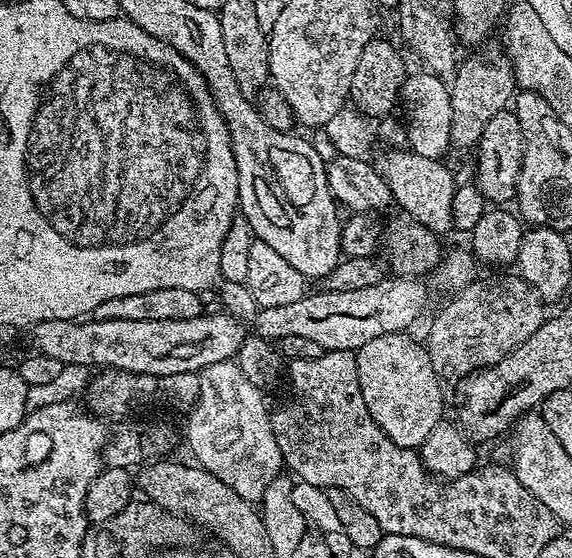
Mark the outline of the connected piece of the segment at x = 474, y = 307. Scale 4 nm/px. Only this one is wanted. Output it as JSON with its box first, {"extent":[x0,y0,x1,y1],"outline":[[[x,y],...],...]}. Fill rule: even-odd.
{"extent":[424,276,548,382],"outline":[[[479,276],[471,285],[457,290],[435,315],[424,344],[432,367],[443,382],[465,382],[489,365],[500,363],[546,320],[548,313],[542,310],[544,302],[538,292],[522,276],[513,276]]]}

